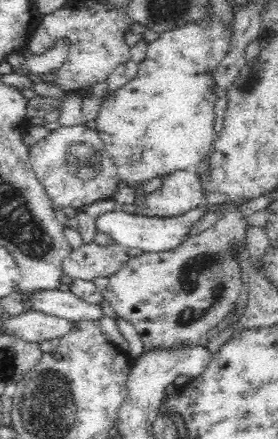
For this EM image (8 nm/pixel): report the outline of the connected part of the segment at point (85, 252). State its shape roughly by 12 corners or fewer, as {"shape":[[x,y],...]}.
{"shape":[[84,243],[62,261],[71,279],[111,277],[130,258],[120,244]]}

